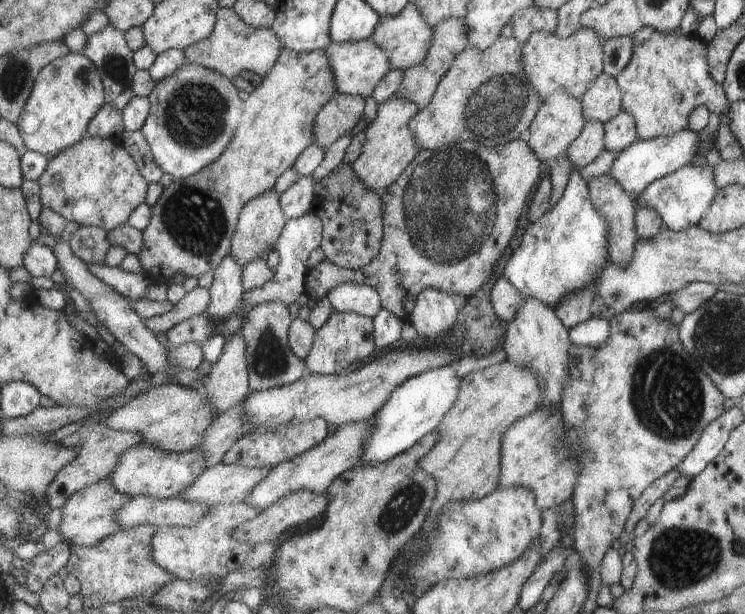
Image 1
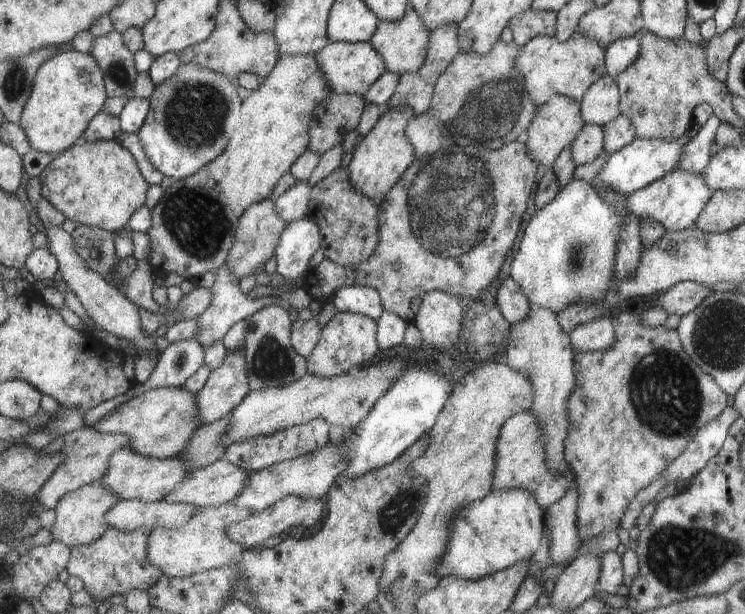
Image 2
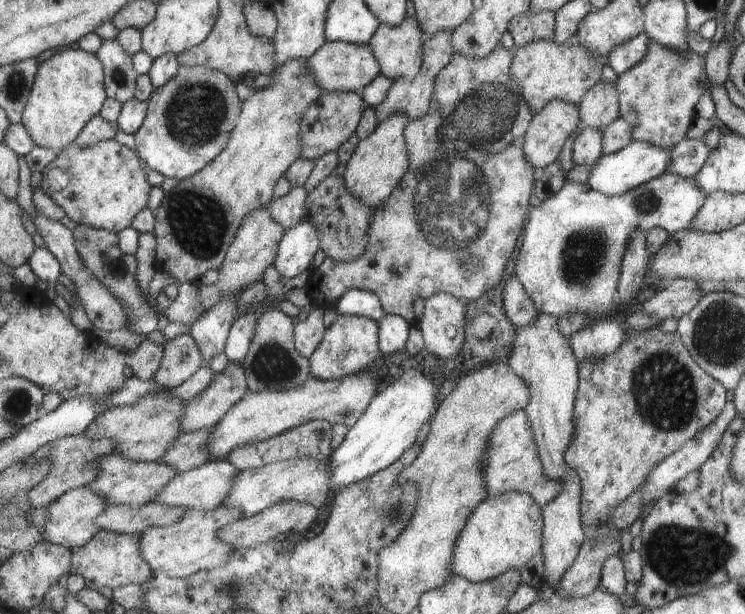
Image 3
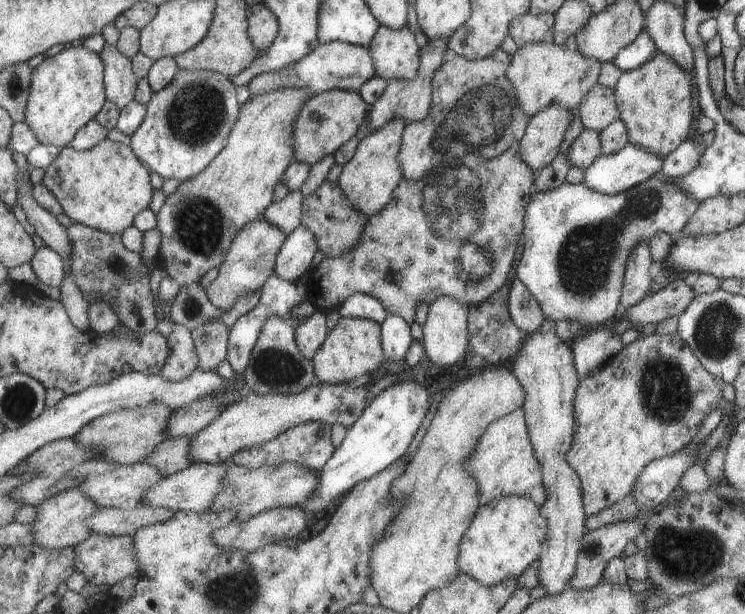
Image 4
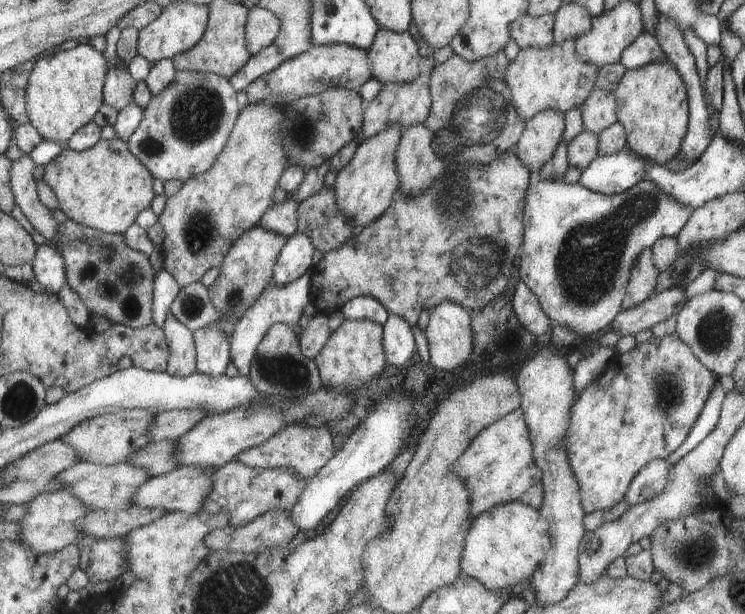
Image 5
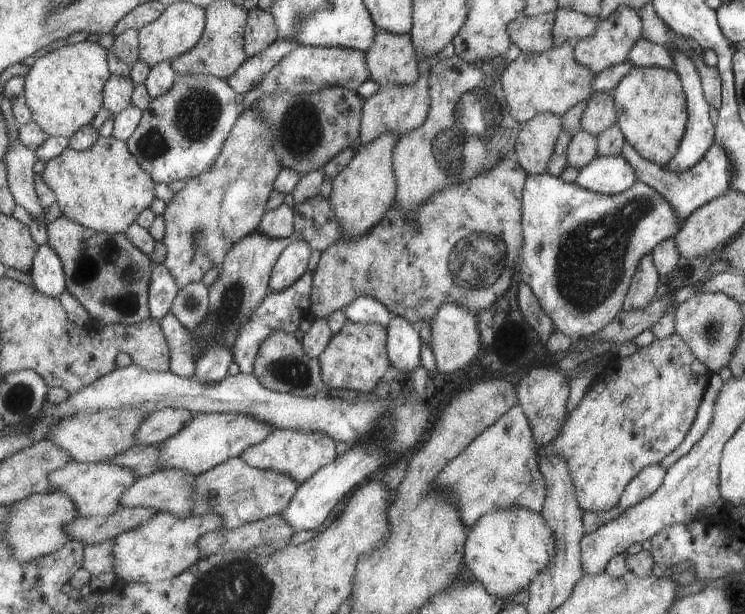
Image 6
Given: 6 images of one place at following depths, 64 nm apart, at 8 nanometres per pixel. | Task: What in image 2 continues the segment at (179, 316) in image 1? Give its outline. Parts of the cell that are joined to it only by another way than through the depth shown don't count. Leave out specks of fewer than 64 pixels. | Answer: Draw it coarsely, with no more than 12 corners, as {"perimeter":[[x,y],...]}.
{"perimeter":[[194,286],[166,313],[137,307],[141,328],[154,336],[161,324],[193,318],[210,303],[210,289]]}

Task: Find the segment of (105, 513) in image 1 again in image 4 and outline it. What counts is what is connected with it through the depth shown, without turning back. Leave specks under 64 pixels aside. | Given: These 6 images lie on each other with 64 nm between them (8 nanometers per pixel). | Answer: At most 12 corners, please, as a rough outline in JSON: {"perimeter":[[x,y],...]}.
{"perimeter":[[77,486],[35,506],[32,543],[75,547],[98,510]]}

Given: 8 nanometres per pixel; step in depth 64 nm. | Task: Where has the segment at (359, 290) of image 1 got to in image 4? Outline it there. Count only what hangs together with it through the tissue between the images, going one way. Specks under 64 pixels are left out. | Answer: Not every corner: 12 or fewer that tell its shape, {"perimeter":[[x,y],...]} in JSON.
{"perimeter":[[351,293],[337,311],[341,317],[371,319],[387,315],[379,299]]}

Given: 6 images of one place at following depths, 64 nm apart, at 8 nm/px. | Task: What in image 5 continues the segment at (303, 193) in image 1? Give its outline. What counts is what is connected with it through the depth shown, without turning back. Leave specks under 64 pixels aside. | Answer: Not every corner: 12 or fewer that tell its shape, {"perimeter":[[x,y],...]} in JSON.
{"perimeter":[[294,194],[271,204],[259,224],[284,237],[296,231],[298,202]]}

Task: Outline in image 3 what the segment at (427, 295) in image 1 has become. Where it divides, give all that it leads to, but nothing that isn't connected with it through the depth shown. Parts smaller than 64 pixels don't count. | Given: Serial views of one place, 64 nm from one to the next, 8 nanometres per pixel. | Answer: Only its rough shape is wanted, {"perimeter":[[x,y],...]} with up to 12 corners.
{"perimeter":[[438,292],[416,323],[427,352],[451,358],[464,341],[465,303]]}

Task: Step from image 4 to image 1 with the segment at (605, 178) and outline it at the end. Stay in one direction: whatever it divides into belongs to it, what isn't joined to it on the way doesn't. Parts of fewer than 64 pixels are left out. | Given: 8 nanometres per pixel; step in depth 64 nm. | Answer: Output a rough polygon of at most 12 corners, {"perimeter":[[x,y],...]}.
{"perimeter":[[697,132],[636,138],[607,175],[632,196],[690,163]]}

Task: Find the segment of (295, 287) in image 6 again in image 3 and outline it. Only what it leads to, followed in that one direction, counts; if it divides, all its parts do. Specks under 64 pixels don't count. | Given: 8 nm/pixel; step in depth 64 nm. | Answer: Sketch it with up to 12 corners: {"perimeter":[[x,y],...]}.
{"perimeter":[[271,264],[262,274],[263,305],[231,323],[224,347],[229,363],[242,364],[253,336],[256,316],[286,291]]}

